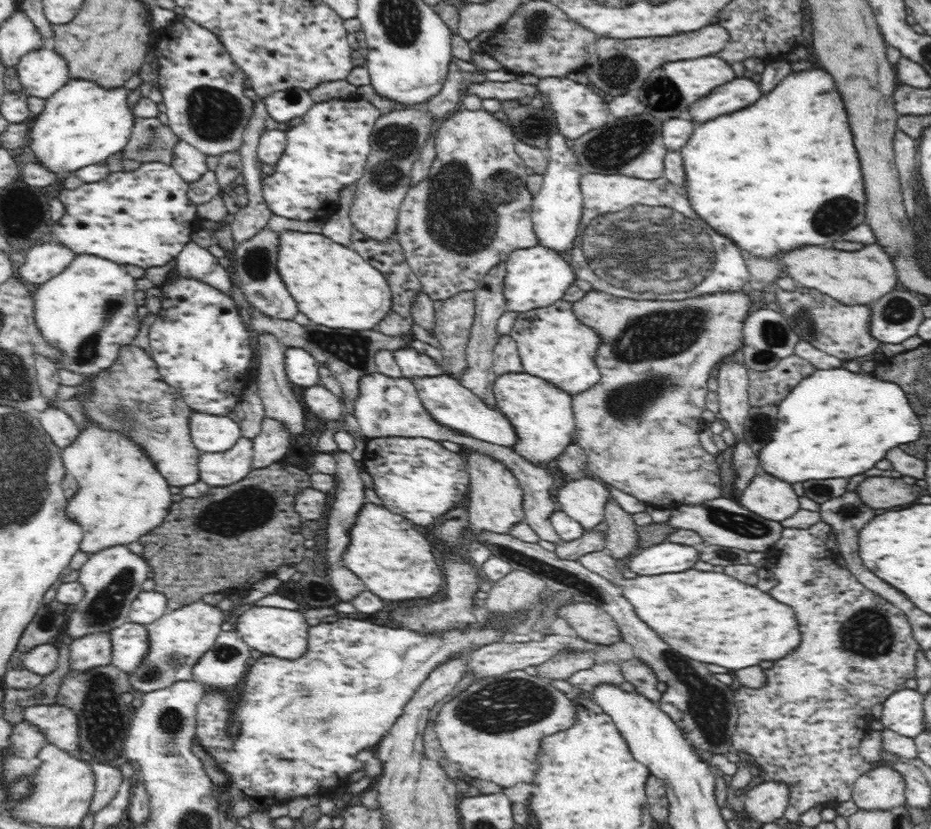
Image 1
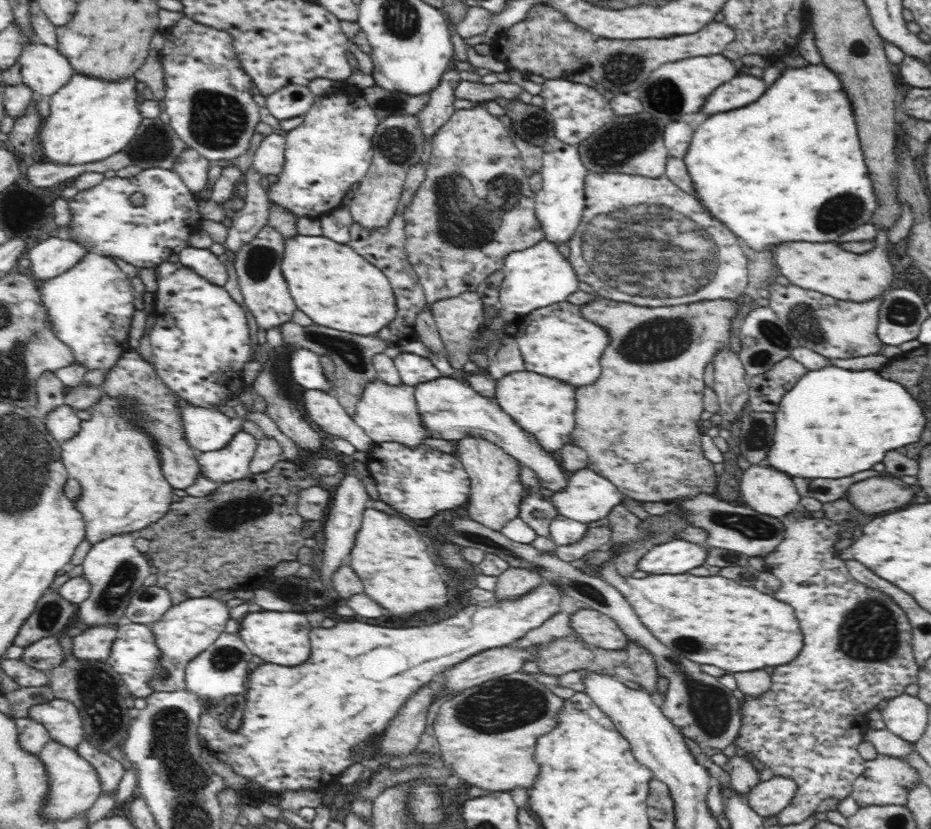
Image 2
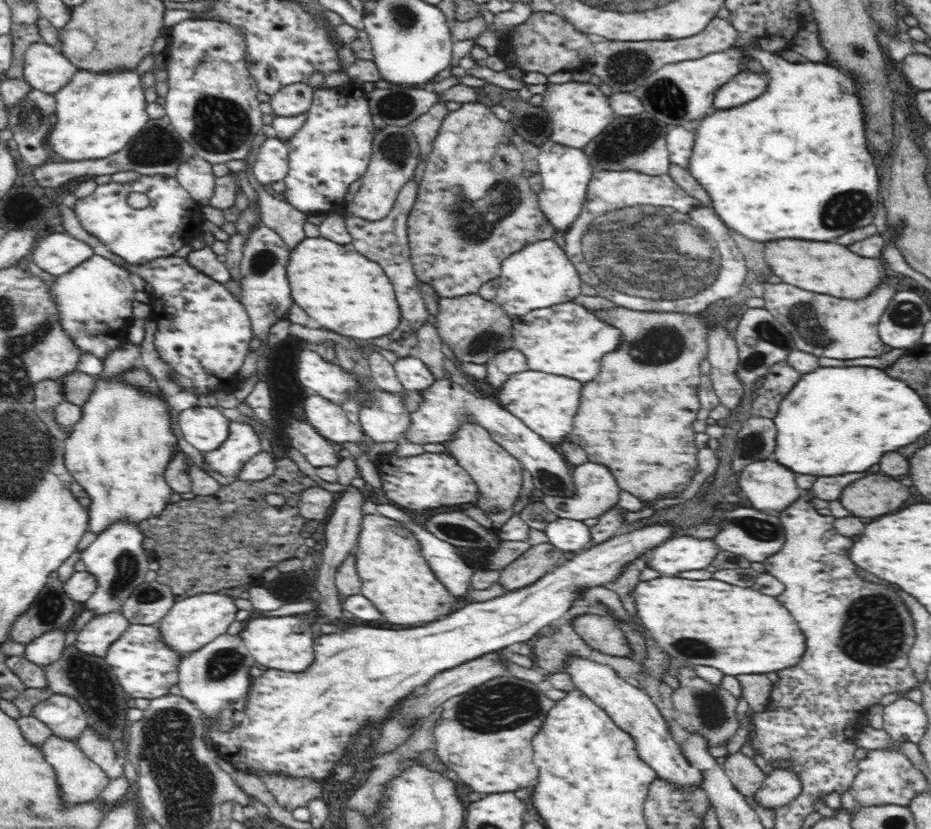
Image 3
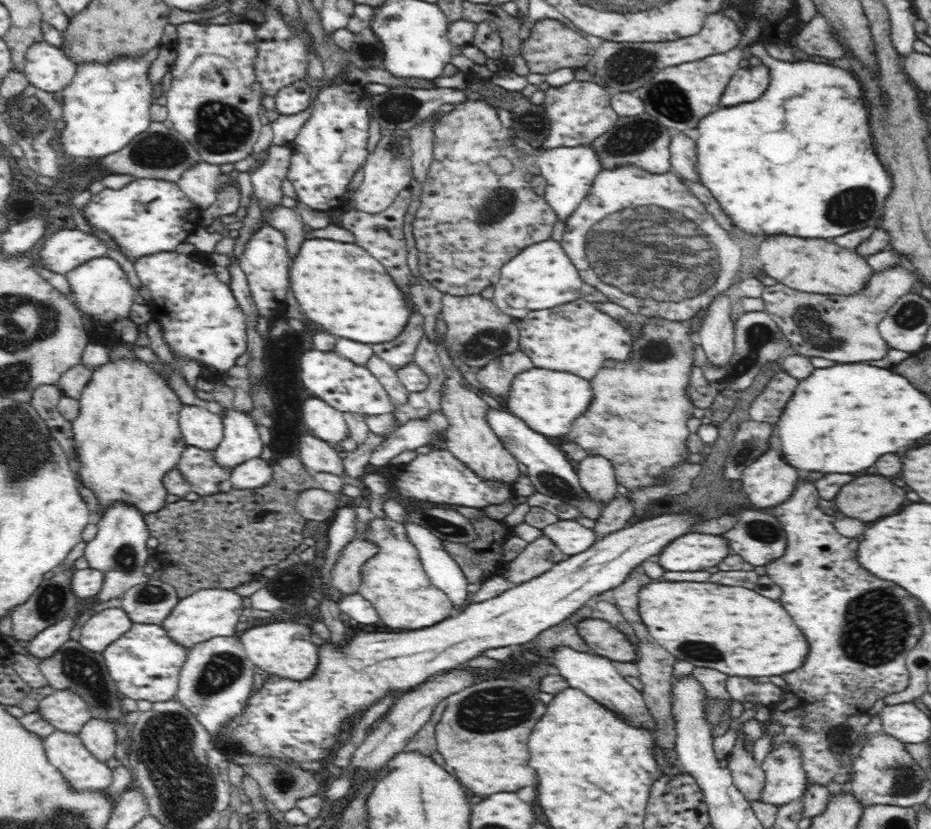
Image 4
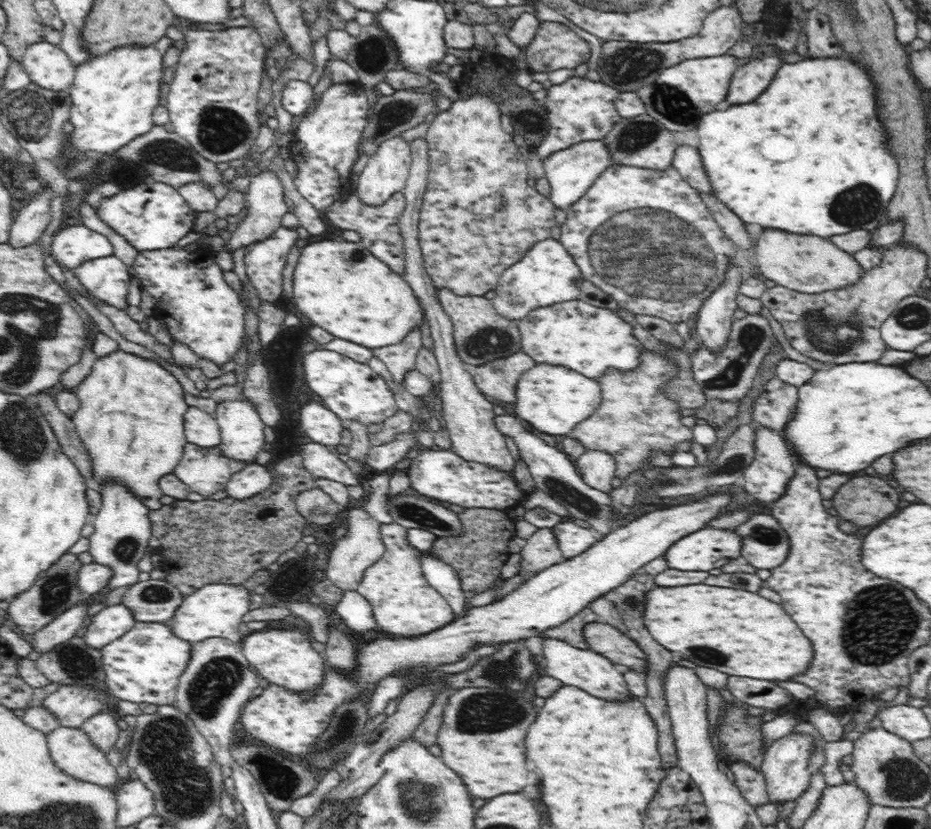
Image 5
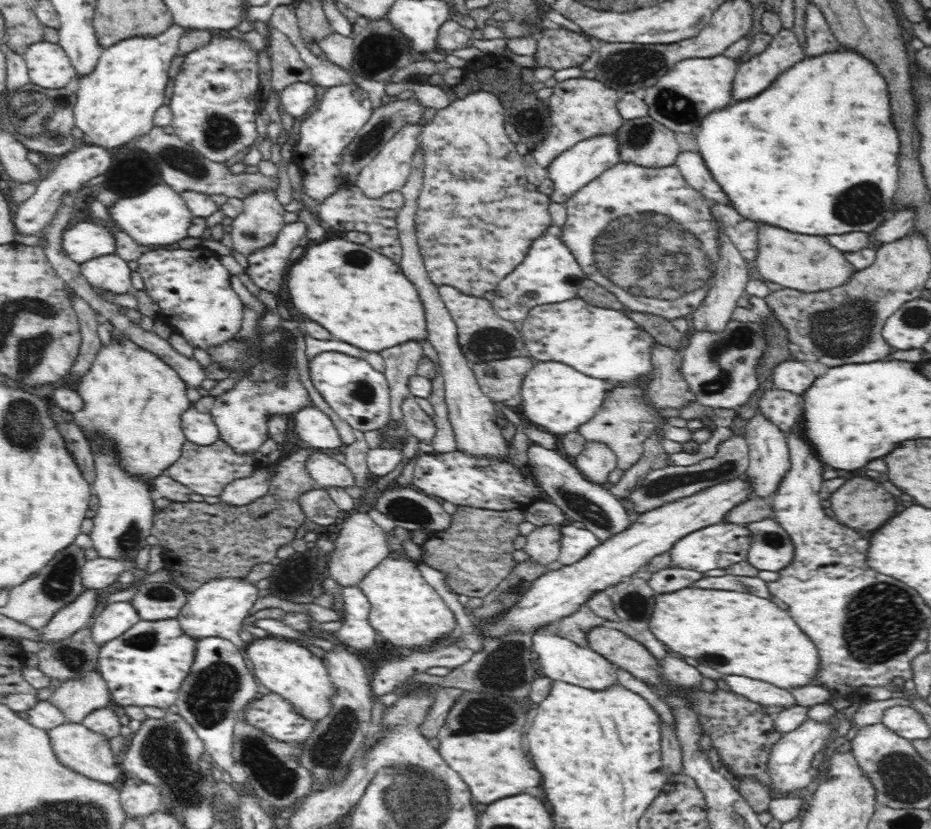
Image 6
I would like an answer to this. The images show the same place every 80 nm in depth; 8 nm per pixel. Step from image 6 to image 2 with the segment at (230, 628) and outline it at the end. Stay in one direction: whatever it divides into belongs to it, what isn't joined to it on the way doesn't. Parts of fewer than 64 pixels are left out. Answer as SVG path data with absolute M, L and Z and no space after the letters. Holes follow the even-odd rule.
M193 598L172 605L158 622L151 623L150 627L156 638L156 645L160 649L159 666L163 668L166 677L156 677L149 682L149 686L158 692L184 689L185 664L194 660L200 652L208 649L222 634L224 626L230 620L230 608L223 600L214 598Z

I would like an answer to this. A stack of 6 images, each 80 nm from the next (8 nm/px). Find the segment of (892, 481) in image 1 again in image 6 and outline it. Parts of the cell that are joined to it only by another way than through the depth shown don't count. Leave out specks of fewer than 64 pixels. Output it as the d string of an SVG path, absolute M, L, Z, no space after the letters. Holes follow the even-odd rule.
M870 478L848 480L830 502L838 523L856 530L876 530L896 512L894 496Z

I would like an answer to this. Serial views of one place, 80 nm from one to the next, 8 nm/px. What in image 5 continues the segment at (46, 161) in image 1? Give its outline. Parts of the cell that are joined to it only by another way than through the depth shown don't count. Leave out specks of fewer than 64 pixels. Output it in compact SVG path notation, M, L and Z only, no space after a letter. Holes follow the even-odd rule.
M164 36L150 46L120 46L81 65L75 65L75 77L68 90L73 102L67 124L71 148L79 153L112 154L154 126L153 110L158 106L160 84L163 83L162 57L173 43L172 39Z

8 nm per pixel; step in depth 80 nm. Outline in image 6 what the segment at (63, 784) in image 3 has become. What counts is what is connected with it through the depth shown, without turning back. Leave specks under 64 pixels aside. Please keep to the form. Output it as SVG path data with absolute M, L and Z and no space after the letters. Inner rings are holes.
M73 722L55 726L48 733L57 759L66 768L106 784L114 784L118 780L118 774L122 772L122 769L119 766L119 759L112 756L108 738L92 732L82 723L74 724Z

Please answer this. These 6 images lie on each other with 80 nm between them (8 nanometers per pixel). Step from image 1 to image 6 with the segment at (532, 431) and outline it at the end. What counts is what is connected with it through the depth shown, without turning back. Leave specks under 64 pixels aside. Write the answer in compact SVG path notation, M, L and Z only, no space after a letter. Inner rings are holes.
M536 362L524 378L522 396L522 414L532 421L534 426L543 428L556 436L577 431L590 421L596 411L605 403L608 391L613 384L608 380L586 376L562 362Z

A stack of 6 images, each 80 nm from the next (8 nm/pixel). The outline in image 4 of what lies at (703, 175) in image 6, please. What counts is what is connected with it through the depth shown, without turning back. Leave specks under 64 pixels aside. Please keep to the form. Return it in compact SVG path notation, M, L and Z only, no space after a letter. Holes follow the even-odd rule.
M678 134L671 138L669 144L671 154L671 171L682 179L701 182L696 170L696 141L684 134Z

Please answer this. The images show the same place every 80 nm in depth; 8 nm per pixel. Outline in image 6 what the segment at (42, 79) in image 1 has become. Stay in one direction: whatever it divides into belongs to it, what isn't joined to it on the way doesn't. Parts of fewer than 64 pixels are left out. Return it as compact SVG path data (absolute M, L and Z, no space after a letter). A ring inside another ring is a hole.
M44 40L33 43L22 56L30 82L42 88L64 88L76 76L69 56L58 43Z

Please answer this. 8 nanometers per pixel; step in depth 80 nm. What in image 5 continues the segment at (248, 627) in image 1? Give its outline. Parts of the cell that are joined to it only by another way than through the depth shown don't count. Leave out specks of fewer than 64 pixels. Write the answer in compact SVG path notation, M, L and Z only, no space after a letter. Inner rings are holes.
M272 627L260 632L245 631L240 646L252 668L266 678L269 684L280 685L296 693L309 693L322 684L327 669L324 655L312 648L308 640L310 637L308 631Z

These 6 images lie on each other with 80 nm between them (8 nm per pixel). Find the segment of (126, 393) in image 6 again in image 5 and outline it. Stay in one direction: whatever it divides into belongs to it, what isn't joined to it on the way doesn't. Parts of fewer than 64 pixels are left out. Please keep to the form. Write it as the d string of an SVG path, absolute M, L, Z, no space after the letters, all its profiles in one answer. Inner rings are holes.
M118 349L109 356L96 360L92 372L76 388L75 394L80 408L74 413L72 420L74 429L90 455L93 474L91 484L117 482L129 488L130 493L134 493L149 510L162 508L160 498L163 493L158 485L159 480L178 466L187 443L183 416L189 405L180 382L157 362Z

